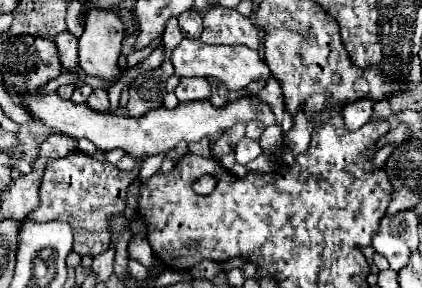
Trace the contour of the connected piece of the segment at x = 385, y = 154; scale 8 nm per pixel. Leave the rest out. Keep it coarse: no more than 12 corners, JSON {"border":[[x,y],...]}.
{"border":[[392,145],[382,147],[370,159],[372,167],[380,169],[392,153]]}

